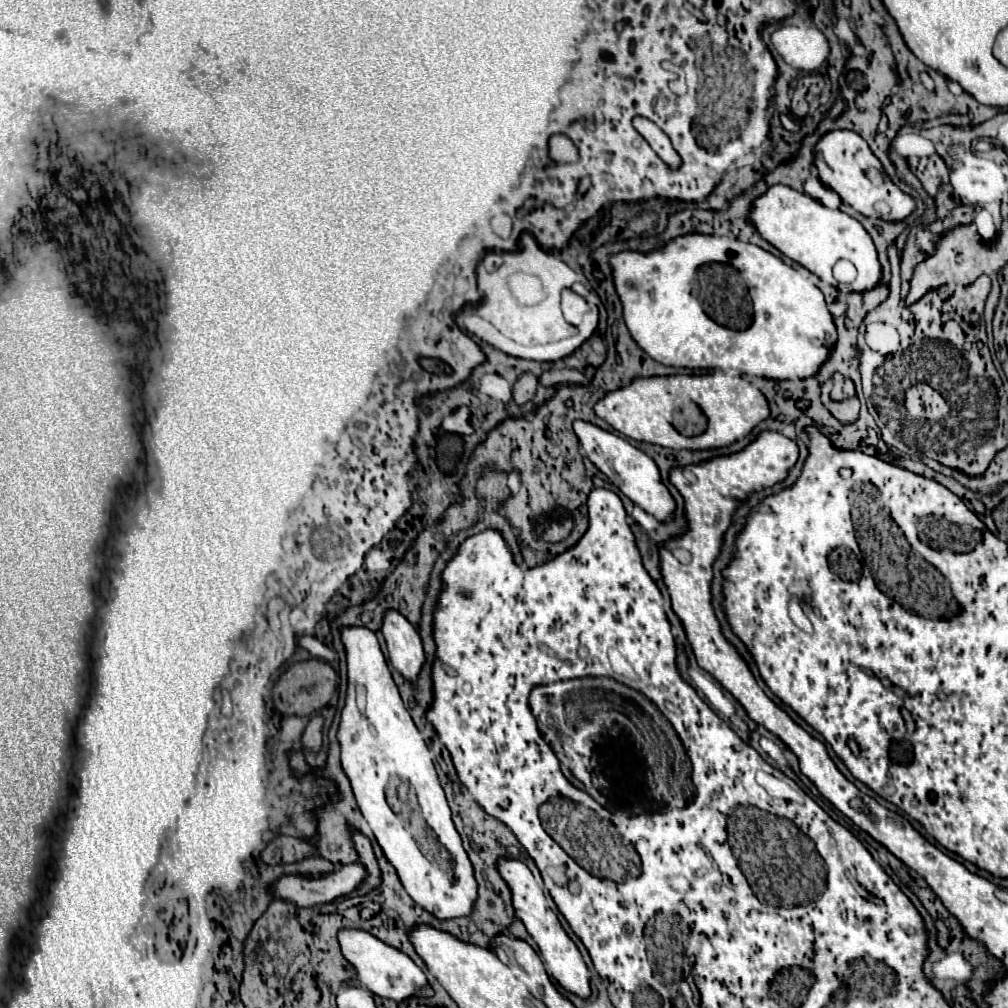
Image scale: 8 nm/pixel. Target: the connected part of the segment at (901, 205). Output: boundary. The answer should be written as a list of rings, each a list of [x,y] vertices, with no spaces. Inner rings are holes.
[[[836,130],[826,134],[816,146],[814,166],[818,170],[818,178],[828,188],[832,188],[842,198],[842,202],[850,204],[854,210],[868,218],[902,222],[916,210],[916,200],[888,178],[882,162],[872,154],[866,140],[856,132]]]

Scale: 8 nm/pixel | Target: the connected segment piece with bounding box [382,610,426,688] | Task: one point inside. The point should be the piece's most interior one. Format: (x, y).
(405, 649)

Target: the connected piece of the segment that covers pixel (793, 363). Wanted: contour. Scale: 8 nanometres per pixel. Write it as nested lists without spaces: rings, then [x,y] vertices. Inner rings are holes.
[[[688,234],[650,254],[612,254],[610,266],[614,270],[614,284],[624,304],[624,320],[632,338],[660,364],[676,368],[720,368],[726,375],[730,374],[730,378],[746,375],[770,380],[804,380],[820,372],[836,346],[838,334],[824,294],[802,276],[805,273],[801,270],[784,264],[780,258],[754,244],[706,234]],[[730,262],[746,262],[746,276]]]

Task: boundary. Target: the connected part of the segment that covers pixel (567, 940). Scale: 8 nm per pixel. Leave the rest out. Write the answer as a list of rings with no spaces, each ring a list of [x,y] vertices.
[[[500,860],[500,874],[504,876],[504,880],[508,880],[508,886],[512,888],[512,902],[514,902],[514,910],[516,916],[524,922],[528,934],[536,940],[540,954],[546,962],[546,970],[548,974],[568,992],[580,996],[580,998],[590,998],[592,990],[590,990],[590,976],[588,976],[588,968],[586,962],[578,950],[578,946],[572,942],[572,938],[566,934],[566,930],[562,928],[558,916],[548,908],[546,896],[542,892],[542,888],[536,884],[532,872],[528,870],[528,866],[520,860]]]

